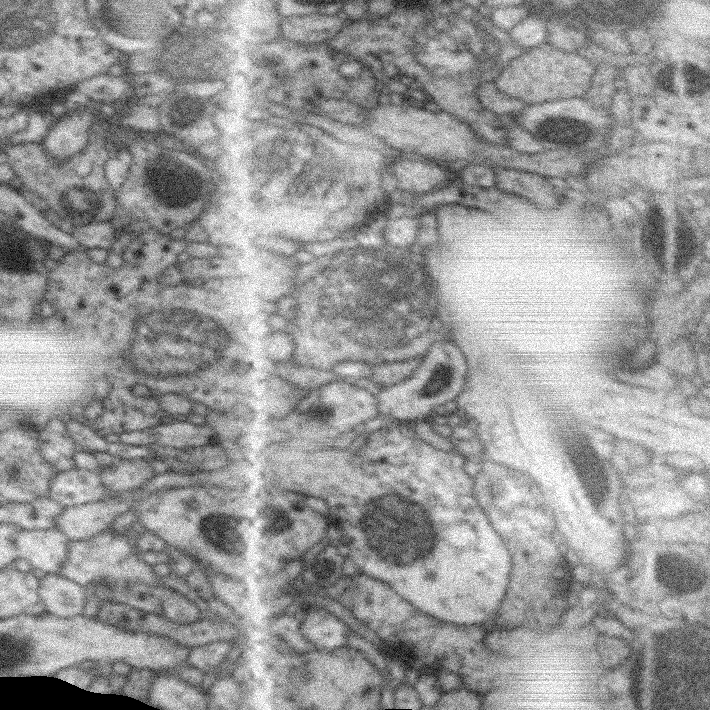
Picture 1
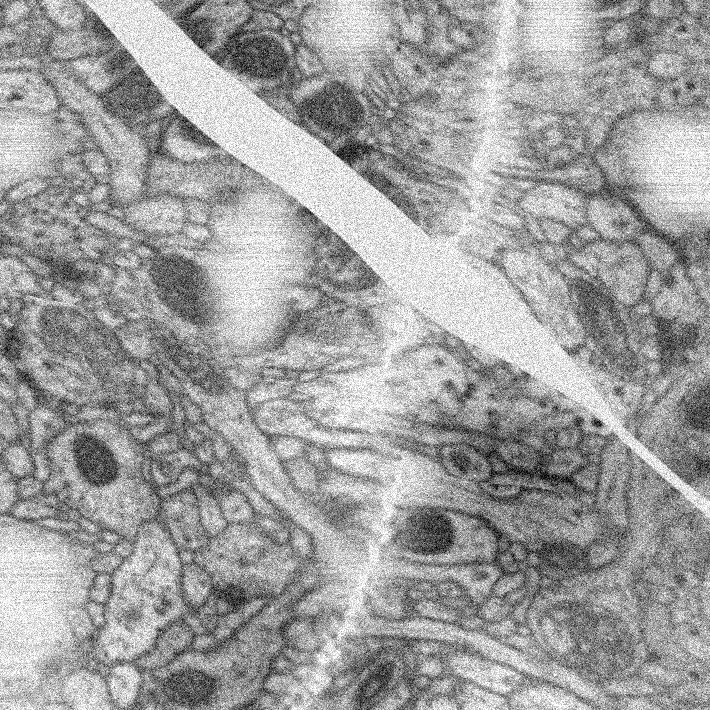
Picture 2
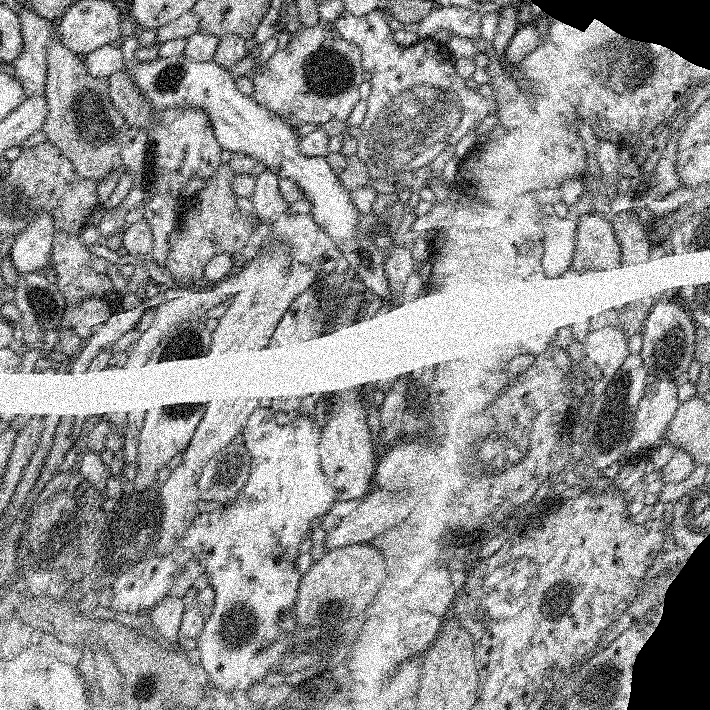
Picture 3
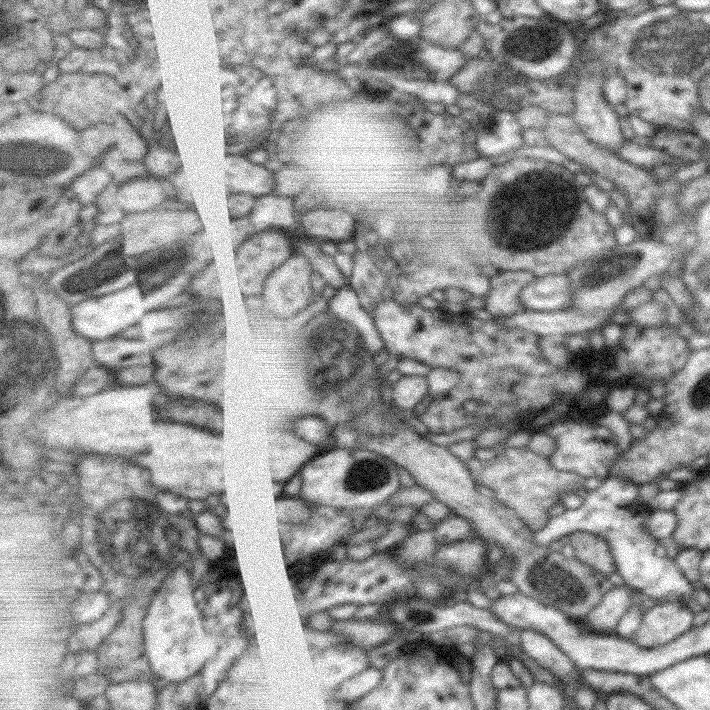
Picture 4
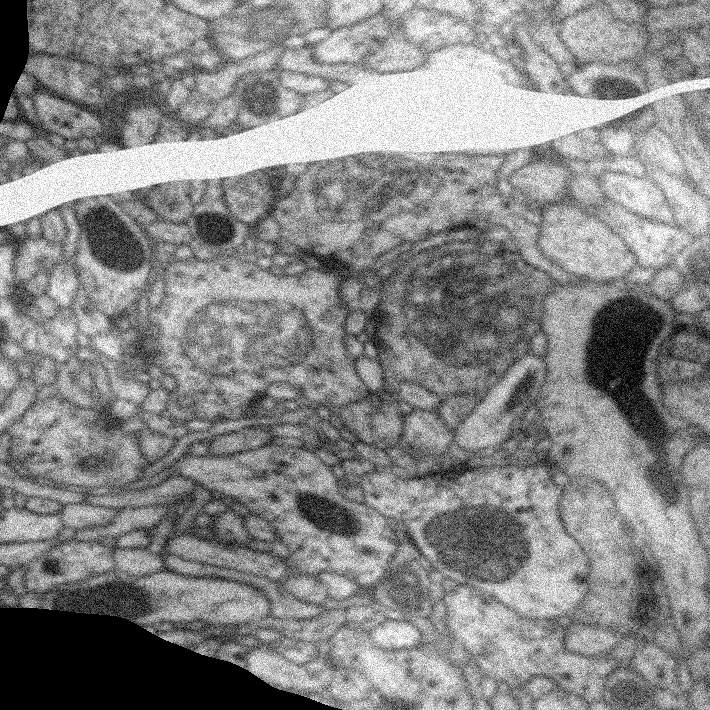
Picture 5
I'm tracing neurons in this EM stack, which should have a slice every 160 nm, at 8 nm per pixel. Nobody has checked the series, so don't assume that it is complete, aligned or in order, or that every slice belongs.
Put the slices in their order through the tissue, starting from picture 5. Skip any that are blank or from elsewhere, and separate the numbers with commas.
5, 1, 4, 2, 3

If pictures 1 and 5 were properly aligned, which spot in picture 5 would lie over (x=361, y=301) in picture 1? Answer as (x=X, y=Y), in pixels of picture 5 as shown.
(x=443, y=304)

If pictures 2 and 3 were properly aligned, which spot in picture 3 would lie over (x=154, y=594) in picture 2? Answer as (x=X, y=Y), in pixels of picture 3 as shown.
(x=186, y=113)

